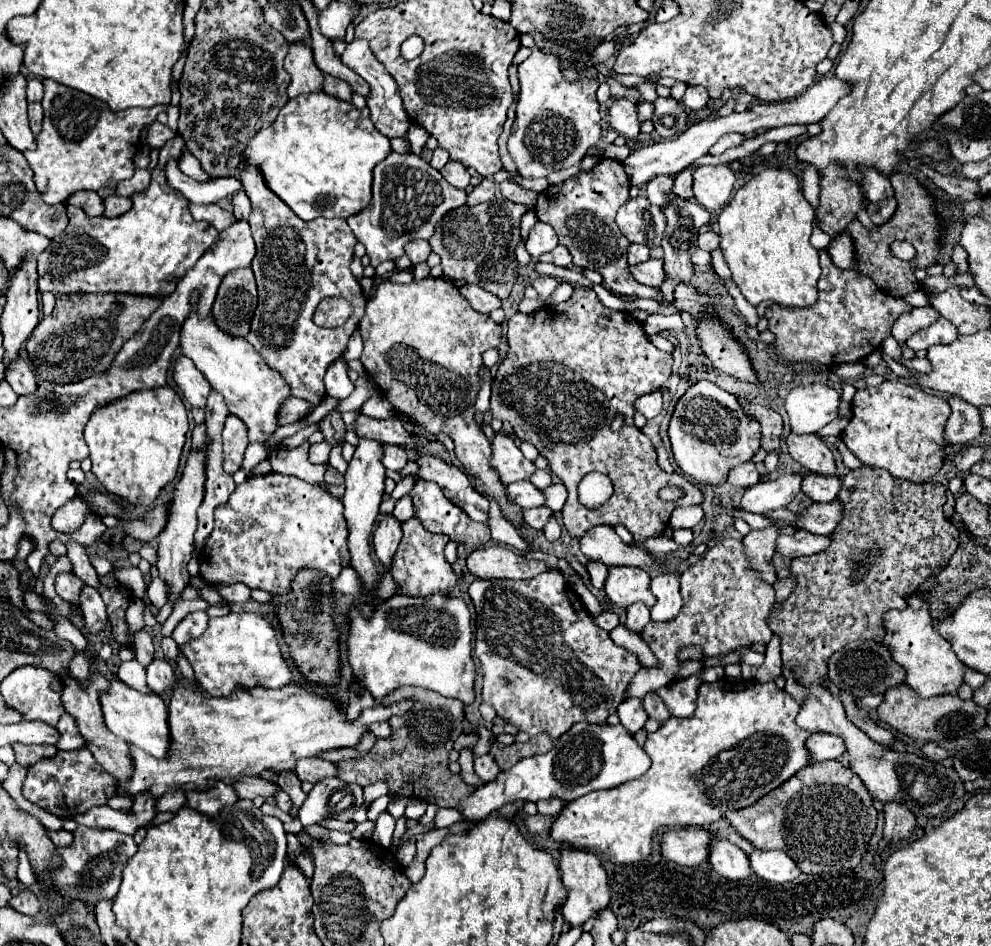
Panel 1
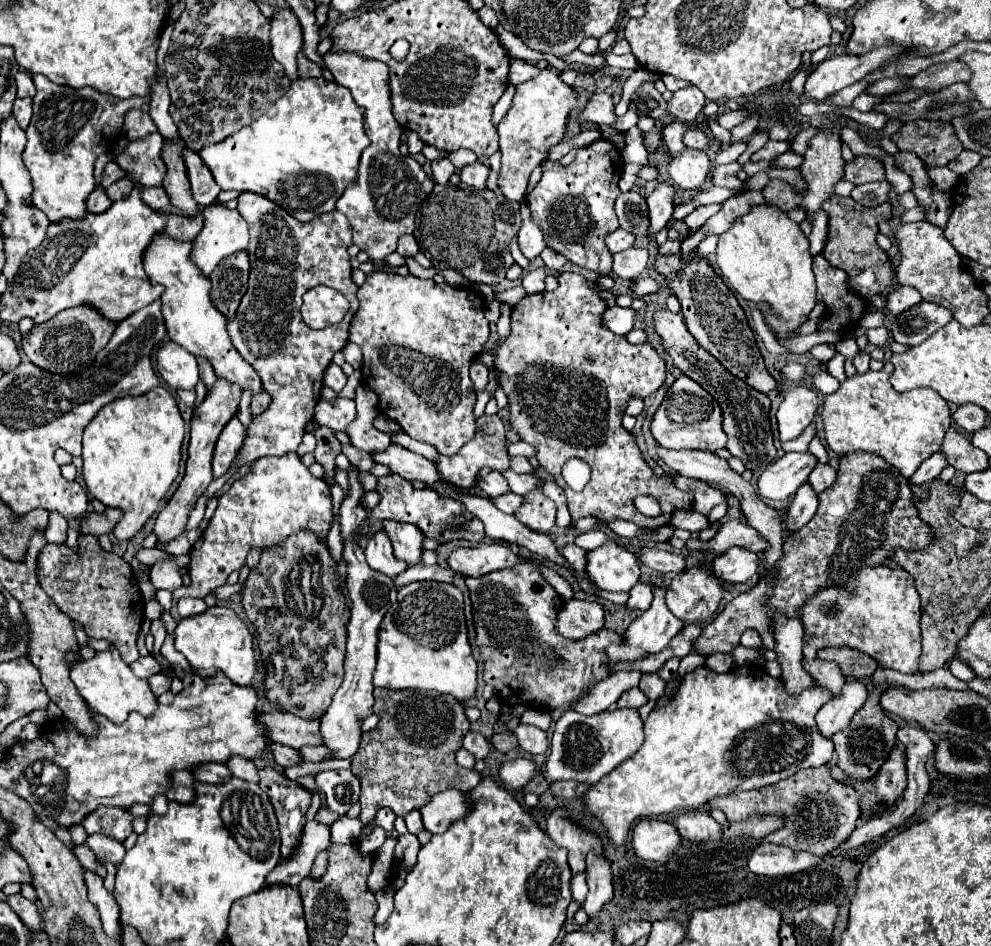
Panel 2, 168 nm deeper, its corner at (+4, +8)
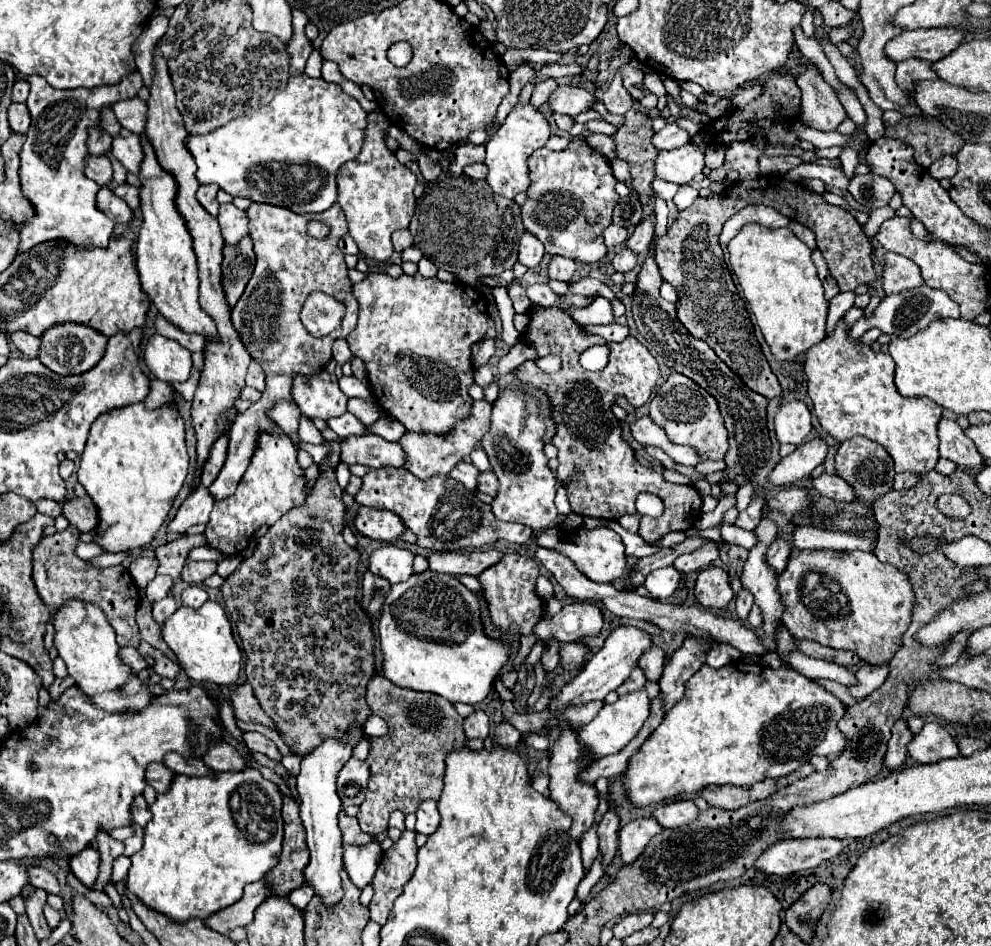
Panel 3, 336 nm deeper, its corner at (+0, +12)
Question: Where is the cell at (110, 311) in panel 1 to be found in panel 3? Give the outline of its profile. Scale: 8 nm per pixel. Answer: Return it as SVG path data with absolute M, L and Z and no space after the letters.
M59 324L55 328L49 328L43 336L41 336L41 352L39 352L39 360L55 374L63 374L63 376L79 376L87 370L91 370L105 352L107 340L103 334L95 332L89 326L83 324Z

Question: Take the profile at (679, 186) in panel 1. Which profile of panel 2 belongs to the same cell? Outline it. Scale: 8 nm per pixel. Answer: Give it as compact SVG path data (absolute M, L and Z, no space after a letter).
M659 182L653 194L647 198L649 206L649 218L651 218L651 228L649 236L659 232L663 226L667 226L671 214L673 214L673 200L675 200L677 188L669 182Z

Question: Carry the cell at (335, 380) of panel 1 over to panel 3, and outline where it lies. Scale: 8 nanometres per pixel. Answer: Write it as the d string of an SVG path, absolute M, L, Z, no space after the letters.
M349 376L349 378L341 378L339 380L339 386L341 390L349 396L349 398L369 398L371 396L371 388L367 382L363 380L357 380L355 376Z

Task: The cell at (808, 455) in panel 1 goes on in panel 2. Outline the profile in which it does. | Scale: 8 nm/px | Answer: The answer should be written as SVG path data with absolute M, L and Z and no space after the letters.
M817 462L817 466L809 474L809 484L815 488L815 492L823 492L825 488L833 486L835 476L837 476L837 472L835 472L835 468L831 464Z

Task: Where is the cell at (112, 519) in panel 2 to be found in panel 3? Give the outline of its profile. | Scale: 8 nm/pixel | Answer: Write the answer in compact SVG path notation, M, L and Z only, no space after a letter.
M89 496L69 498L63 504L63 516L69 520L71 526L79 528L79 532L91 532L91 530L95 530L95 524L99 522L97 508Z

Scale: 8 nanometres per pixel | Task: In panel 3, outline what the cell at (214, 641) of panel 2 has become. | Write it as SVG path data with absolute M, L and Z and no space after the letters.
M209 600L197 610L181 606L175 610L175 614L171 614L163 622L161 634L167 646L173 650L177 664L191 680L195 682L209 680L219 686L231 686L237 682L243 654L237 648L237 642L231 630L231 622L221 604Z

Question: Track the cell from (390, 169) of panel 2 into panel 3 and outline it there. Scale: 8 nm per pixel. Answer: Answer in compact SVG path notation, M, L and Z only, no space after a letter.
M369 114L369 128L361 154L339 168L337 176L337 204L343 208L349 234L359 250L373 260L389 260L393 254L391 234L407 228L415 210L413 188L417 176L403 164L397 162L395 154L385 146L389 122L383 114Z

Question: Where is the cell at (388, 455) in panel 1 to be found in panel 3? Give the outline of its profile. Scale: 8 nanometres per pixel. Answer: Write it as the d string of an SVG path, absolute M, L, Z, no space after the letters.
M343 414L339 418L331 418L327 420L327 426L341 438L347 436L359 436L359 434L367 434L367 428L353 416L353 414Z

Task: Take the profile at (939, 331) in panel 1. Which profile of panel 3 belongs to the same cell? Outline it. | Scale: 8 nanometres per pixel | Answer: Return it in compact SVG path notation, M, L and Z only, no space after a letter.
M923 284L919 288L907 290L907 292L899 292L895 296L885 296L869 318L861 316L851 326L851 338L857 340L871 328L879 328L881 332L891 334L895 338L911 338L921 328L925 328L927 324L931 324L933 320L939 320L939 318L959 318L959 306L947 294L943 294L941 290L933 290L933 288Z

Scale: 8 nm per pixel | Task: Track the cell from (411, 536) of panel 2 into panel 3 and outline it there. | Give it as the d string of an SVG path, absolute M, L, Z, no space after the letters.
M359 506L353 518L353 528L363 536L369 536L373 540L383 540L383 542L397 540L399 534L405 532L405 526L399 520L399 516L387 510L375 510L367 506Z

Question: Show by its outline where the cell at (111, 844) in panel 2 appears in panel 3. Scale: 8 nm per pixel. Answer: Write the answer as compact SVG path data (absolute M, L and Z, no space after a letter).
M119 856L113 863L111 883L115 884L119 880L123 880L127 876L127 870L129 870L129 858Z

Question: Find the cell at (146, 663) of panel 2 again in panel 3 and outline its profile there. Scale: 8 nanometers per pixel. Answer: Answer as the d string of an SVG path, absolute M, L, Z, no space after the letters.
M119 648L119 658L123 660L123 664L127 664L131 668L133 674L147 668L147 664L145 664L143 656L137 652L137 648Z

